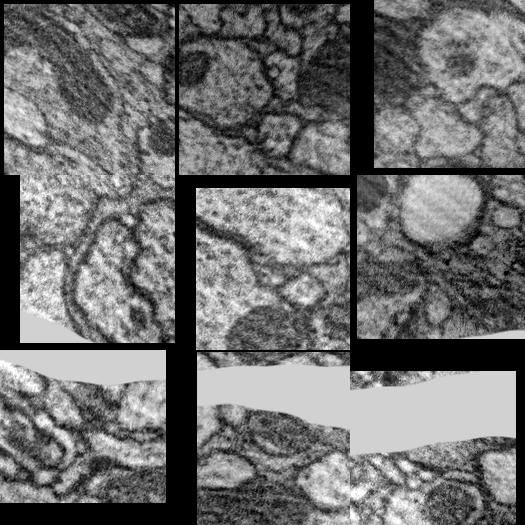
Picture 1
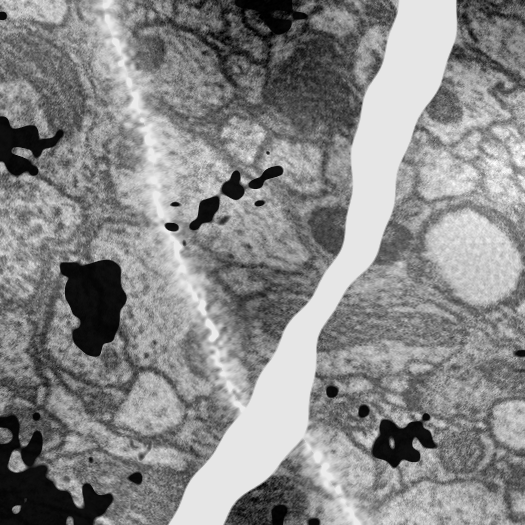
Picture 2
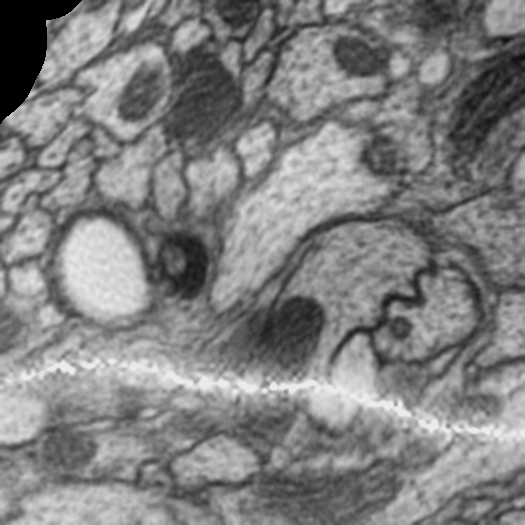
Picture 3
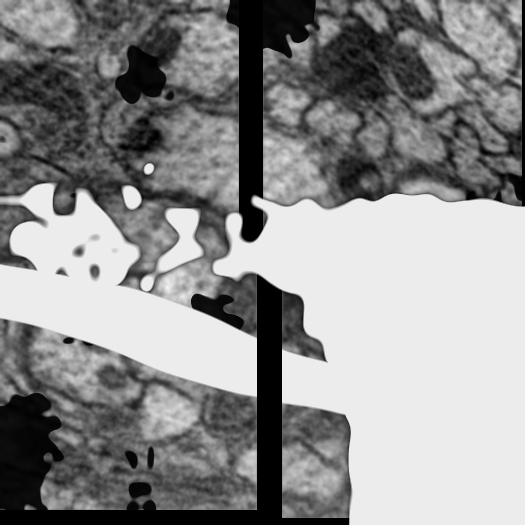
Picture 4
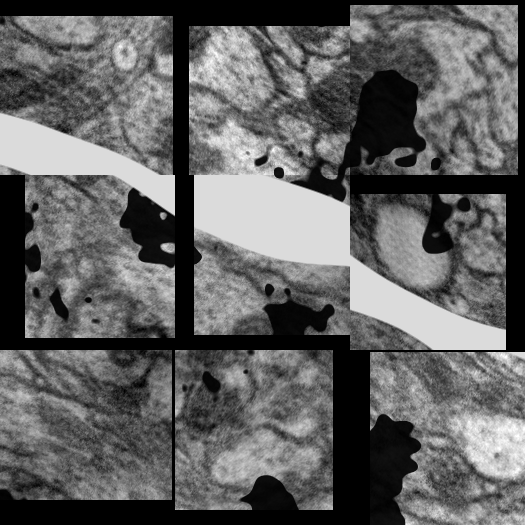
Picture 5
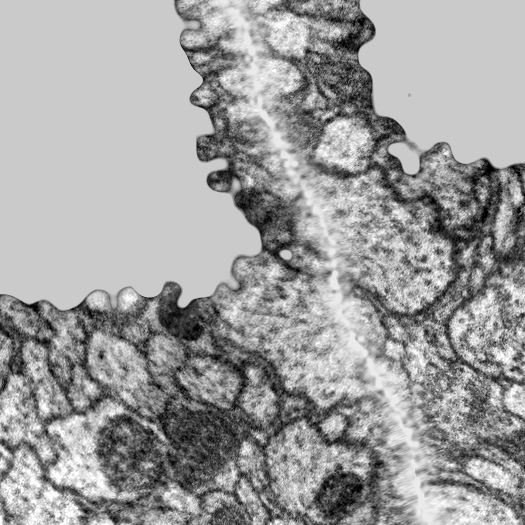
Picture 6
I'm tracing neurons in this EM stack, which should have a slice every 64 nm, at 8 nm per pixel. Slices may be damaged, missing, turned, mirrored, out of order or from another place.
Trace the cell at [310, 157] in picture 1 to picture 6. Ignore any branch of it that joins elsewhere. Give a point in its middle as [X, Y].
[208, 380]

